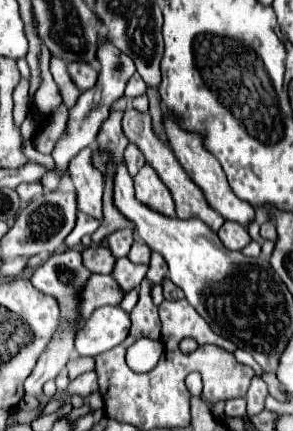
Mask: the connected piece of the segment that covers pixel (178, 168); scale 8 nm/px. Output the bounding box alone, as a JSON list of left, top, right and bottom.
[122,109,226,231]

